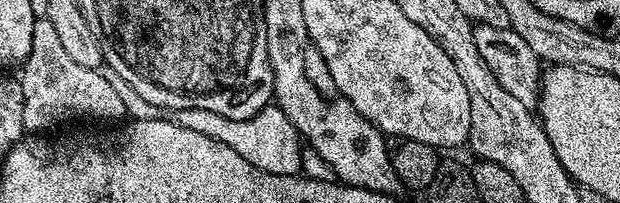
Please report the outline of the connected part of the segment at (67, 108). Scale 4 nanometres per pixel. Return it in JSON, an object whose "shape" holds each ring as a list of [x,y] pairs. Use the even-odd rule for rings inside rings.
{"shape":[[[38,18],[35,19],[33,24],[33,30],[32,30],[32,50],[29,51],[29,58],[25,61],[25,63],[22,65],[20,73],[20,82],[21,82],[21,93],[24,94],[24,122],[23,127],[30,132],[45,132],[44,130],[56,126],[60,123],[68,122],[70,120],[76,120],[78,118],[92,118],[94,120],[110,120],[112,118],[118,118],[121,115],[125,115],[125,108],[123,106],[123,103],[120,99],[120,94],[117,94],[116,90],[113,89],[112,84],[108,82],[107,79],[103,78],[101,71],[98,71],[97,69],[92,69],[84,66],[77,65],[76,62],[73,62],[72,58],[69,57],[67,52],[64,49],[64,46],[61,45],[60,38],[57,37],[56,30],[53,29],[52,24],[45,20],[45,18]]]}

